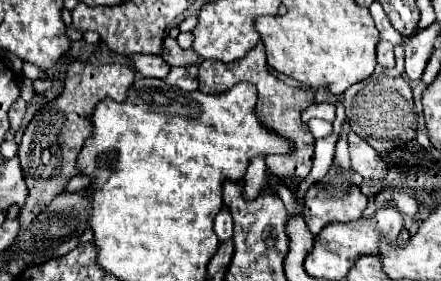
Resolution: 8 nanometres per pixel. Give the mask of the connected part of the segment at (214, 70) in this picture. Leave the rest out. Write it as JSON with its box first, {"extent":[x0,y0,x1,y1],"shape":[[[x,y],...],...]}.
{"extent":[199,44,315,178],"shape":[[[257,44],[245,58],[235,60],[235,62],[219,62],[219,60],[203,60],[199,66],[199,90],[207,92],[207,94],[219,94],[229,90],[231,86],[235,86],[237,82],[251,82],[257,86],[259,92],[259,104],[257,104],[257,116],[259,122],[273,130],[275,134],[279,134],[281,138],[287,138],[287,142],[293,144],[291,154],[269,154],[265,158],[269,170],[281,178],[305,178],[311,172],[313,166],[313,146],[315,146],[315,138],[309,132],[307,124],[301,120],[301,112],[313,104],[315,100],[315,90],[307,88],[299,88],[299,86],[287,86],[285,82],[281,82],[277,76],[271,74],[267,60],[265,60],[265,46]]]}

